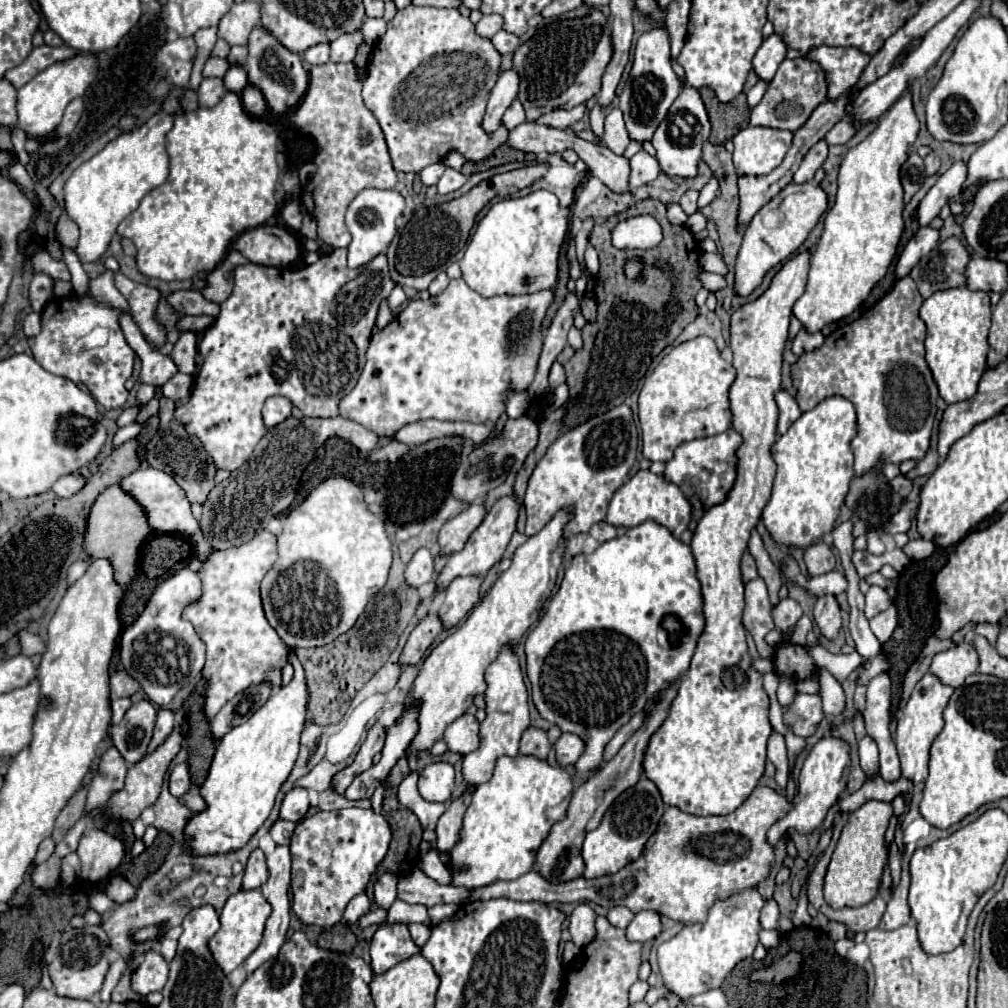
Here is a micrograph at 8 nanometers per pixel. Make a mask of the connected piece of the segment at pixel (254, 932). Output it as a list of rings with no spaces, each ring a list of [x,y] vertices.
[[[242,889],[228,897],[228,901],[220,913],[220,929],[208,943],[216,963],[222,967],[222,971],[226,975],[230,971],[234,971],[238,965],[242,965],[244,959],[260,945],[264,923],[270,917],[270,913],[272,913],[272,907],[260,889],[250,889],[250,891]]]

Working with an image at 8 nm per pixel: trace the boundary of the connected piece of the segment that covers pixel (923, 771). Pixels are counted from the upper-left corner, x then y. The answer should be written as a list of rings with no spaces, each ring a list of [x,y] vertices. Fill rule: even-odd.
[[[926,673],[914,687],[906,707],[904,707],[904,715],[898,721],[896,727],[896,735],[894,735],[894,743],[898,749],[898,757],[900,757],[900,765],[902,765],[902,777],[912,781],[914,785],[920,785],[926,777],[928,777],[928,751],[930,745],[934,741],[934,737],[942,731],[944,727],[944,719],[942,719],[942,711],[950,699],[950,695],[954,693],[952,687],[942,685],[940,679],[936,679],[934,675]]]

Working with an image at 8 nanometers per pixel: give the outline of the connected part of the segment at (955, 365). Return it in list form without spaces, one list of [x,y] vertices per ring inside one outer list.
[[[954,287],[936,291],[920,307],[920,317],[928,327],[926,363],[946,403],[960,403],[976,393],[978,381],[986,371],[988,331],[990,331],[990,297],[984,291]]]

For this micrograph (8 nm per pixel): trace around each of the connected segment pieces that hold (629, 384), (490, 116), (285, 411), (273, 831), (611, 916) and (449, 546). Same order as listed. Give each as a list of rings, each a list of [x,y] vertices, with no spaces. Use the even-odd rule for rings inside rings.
[[[656,199],[638,201],[626,213],[610,217],[608,221],[600,221],[590,233],[590,243],[596,247],[600,257],[600,273],[596,275],[594,287],[598,319],[594,325],[584,325],[584,347],[578,349],[574,357],[564,365],[570,387],[570,403],[564,417],[566,427],[576,427],[590,417],[602,415],[612,407],[624,403],[624,399],[632,395],[652,359],[666,345],[670,345],[688,323],[698,317],[698,305],[694,301],[694,295],[702,287],[700,273],[704,269],[698,263],[698,241],[688,227],[670,223],[666,217],[666,205]],[[634,215],[652,215],[660,221],[664,239],[658,247],[648,251],[624,251],[612,245],[612,229],[622,219]],[[634,257],[642,259],[642,281],[628,279],[624,273],[628,259]]]
[[[508,69],[508,71],[500,73],[498,83],[492,89],[486,115],[484,115],[484,129],[486,131],[494,131],[500,125],[504,111],[516,99],[518,87],[520,87],[520,73],[516,73],[516,69]]]
[[[274,395],[274,397],[268,397],[268,401],[264,401],[262,417],[268,429],[288,419],[290,413],[292,413],[292,401],[288,401],[288,397],[284,395]]]
[[[276,819],[274,825],[270,827],[270,837],[274,839],[276,845],[288,845],[292,831],[294,831],[294,823],[292,821],[284,821],[284,819]]]
[[[614,907],[608,911],[606,917],[614,927],[628,927],[628,921],[632,921],[634,913],[628,907]]]
[[[472,503],[468,509],[458,513],[454,519],[450,519],[438,533],[438,545],[440,545],[440,555],[450,557],[452,553],[460,551],[464,543],[468,541],[470,533],[482,523],[486,515],[484,505]]]

